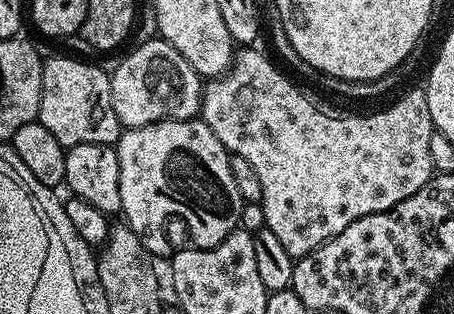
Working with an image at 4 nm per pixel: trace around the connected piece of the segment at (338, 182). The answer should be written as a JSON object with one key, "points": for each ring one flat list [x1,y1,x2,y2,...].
{"points":[[239,48,229,70,205,82,200,94,200,117,212,127,212,135,220,139,227,153,244,155,255,169,260,179,265,228,280,239,292,259,313,253,328,239,340,235,344,227,356,223,356,219,396,207,396,203,408,199,408,195,416,195,416,191,435,176,428,143,432,143,436,130,428,111,428,99,421,88,367,117,333,117,317,109,269,56,266,58,256,50]]}

